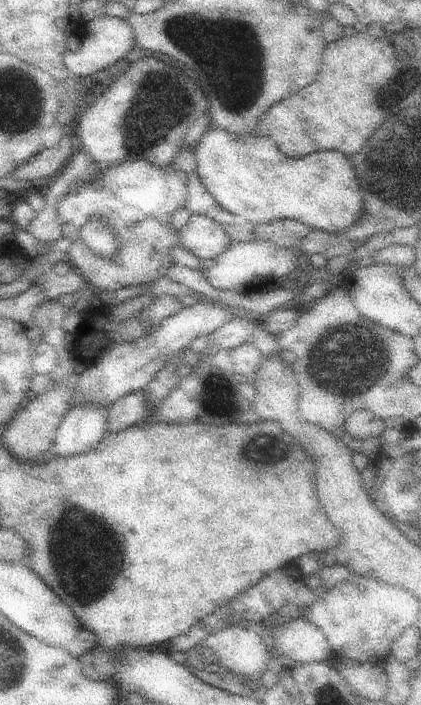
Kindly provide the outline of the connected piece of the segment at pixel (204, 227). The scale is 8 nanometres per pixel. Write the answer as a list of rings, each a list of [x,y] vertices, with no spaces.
[[[191,215],[179,230],[180,246],[204,260],[216,259],[231,247],[232,241],[222,225],[205,215]]]

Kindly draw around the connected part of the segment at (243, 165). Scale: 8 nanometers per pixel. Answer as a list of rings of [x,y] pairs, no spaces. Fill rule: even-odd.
[[[214,125],[210,126],[196,144],[194,158],[196,174],[200,176],[212,198],[218,200],[228,212],[255,225],[293,219],[308,224],[313,229],[334,234],[348,230],[350,226],[358,224],[364,216],[364,188],[360,184],[352,160],[342,152],[321,151],[303,158],[288,157],[270,138],[255,133],[235,136]]]

